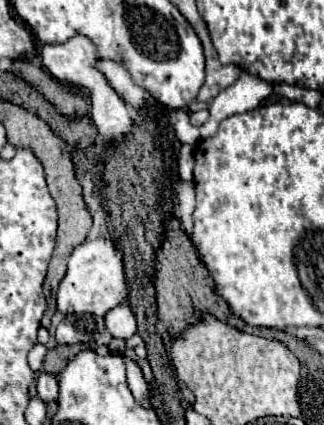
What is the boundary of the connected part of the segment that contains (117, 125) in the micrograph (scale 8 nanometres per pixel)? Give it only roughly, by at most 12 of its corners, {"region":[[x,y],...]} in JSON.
{"region":[[92,41],[46,45],[42,63],[58,81],[90,91],[90,117],[106,141],[130,131],[126,101],[94,67]]}

